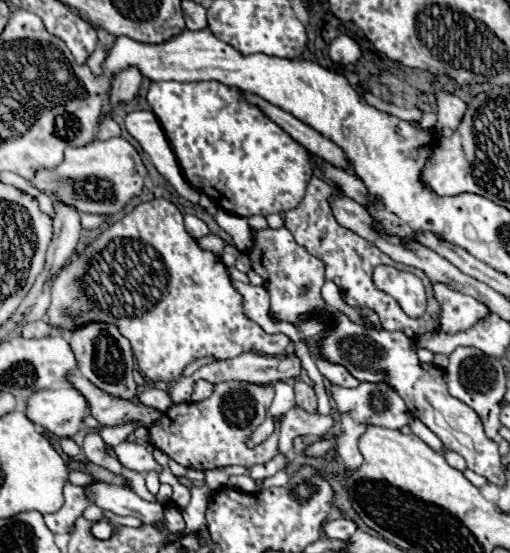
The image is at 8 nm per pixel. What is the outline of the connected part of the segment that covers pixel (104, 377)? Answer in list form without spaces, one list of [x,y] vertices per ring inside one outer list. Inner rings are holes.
[[[88,322],[88,326],[82,326],[80,330],[72,330],[72,334],[68,334],[68,340],[78,360],[78,372],[84,378],[88,378],[92,384],[96,384],[100,390],[112,396],[126,400],[136,398],[136,384],[132,378],[134,356],[130,342],[118,332],[118,326],[106,322]]]

